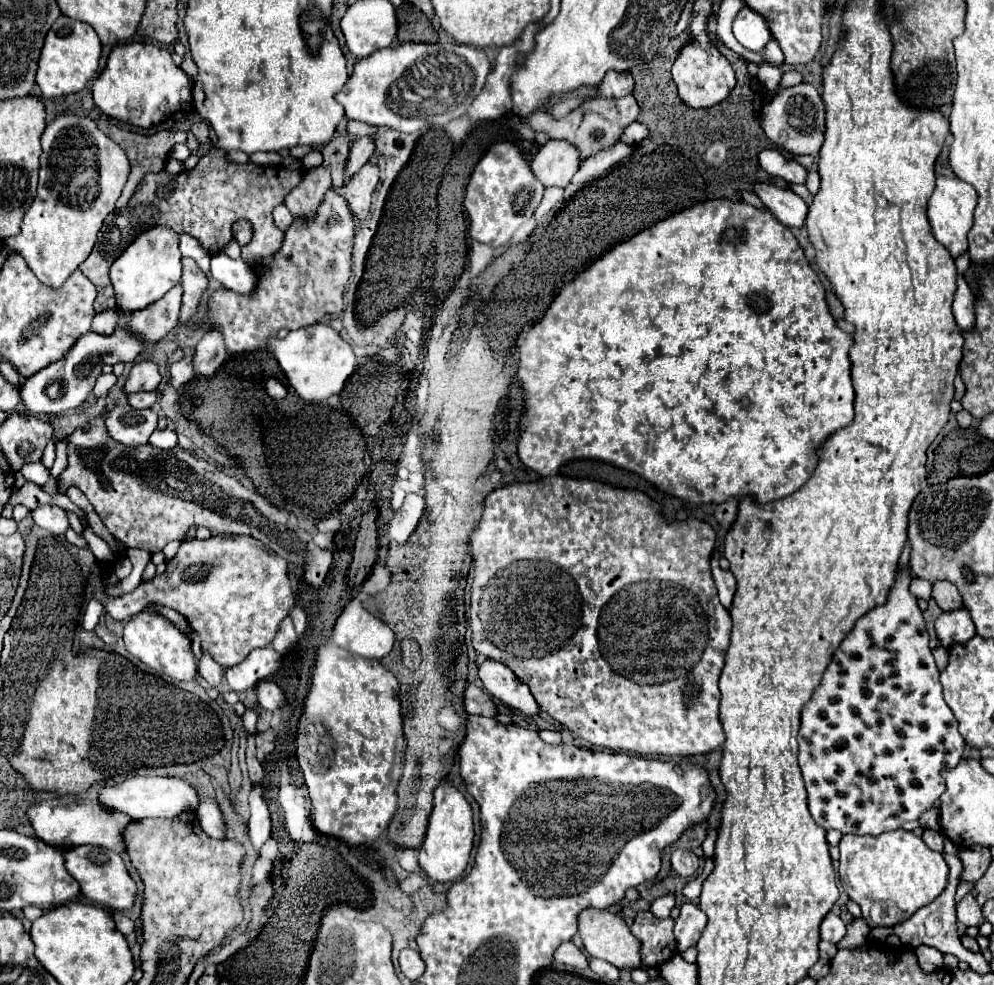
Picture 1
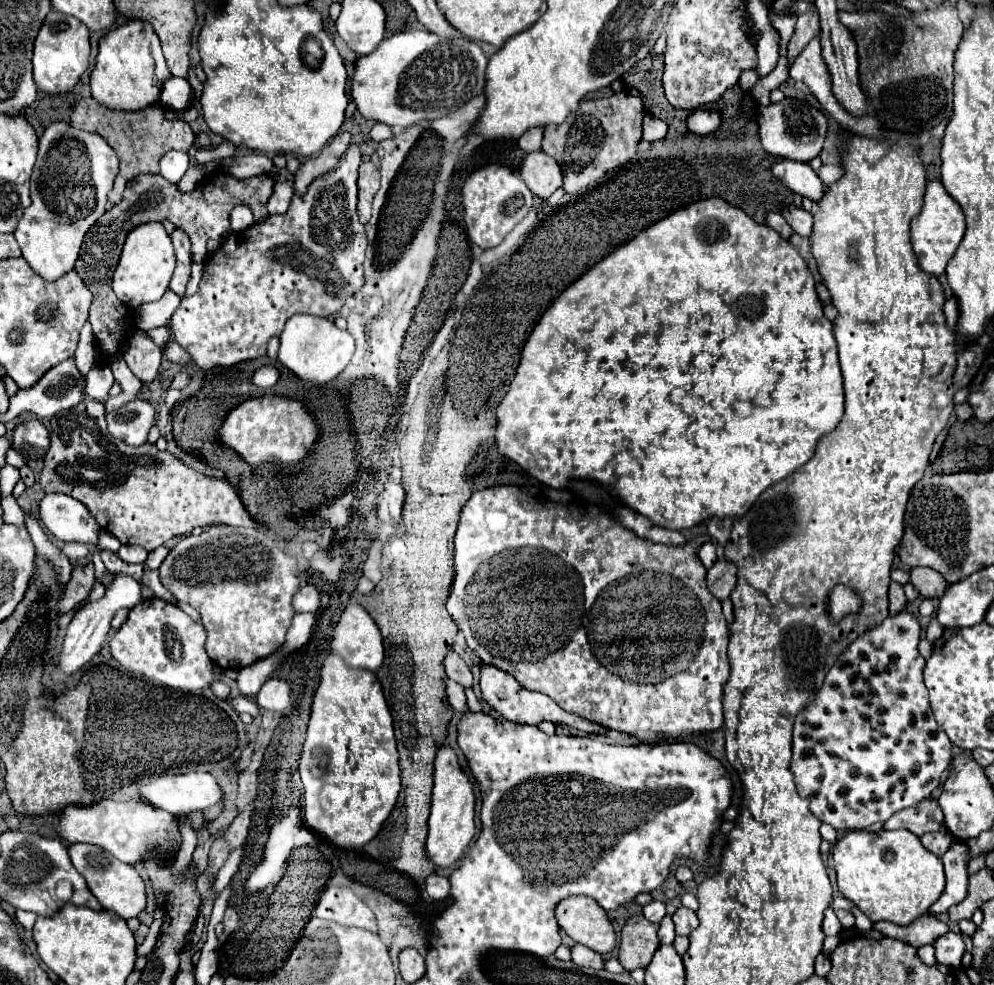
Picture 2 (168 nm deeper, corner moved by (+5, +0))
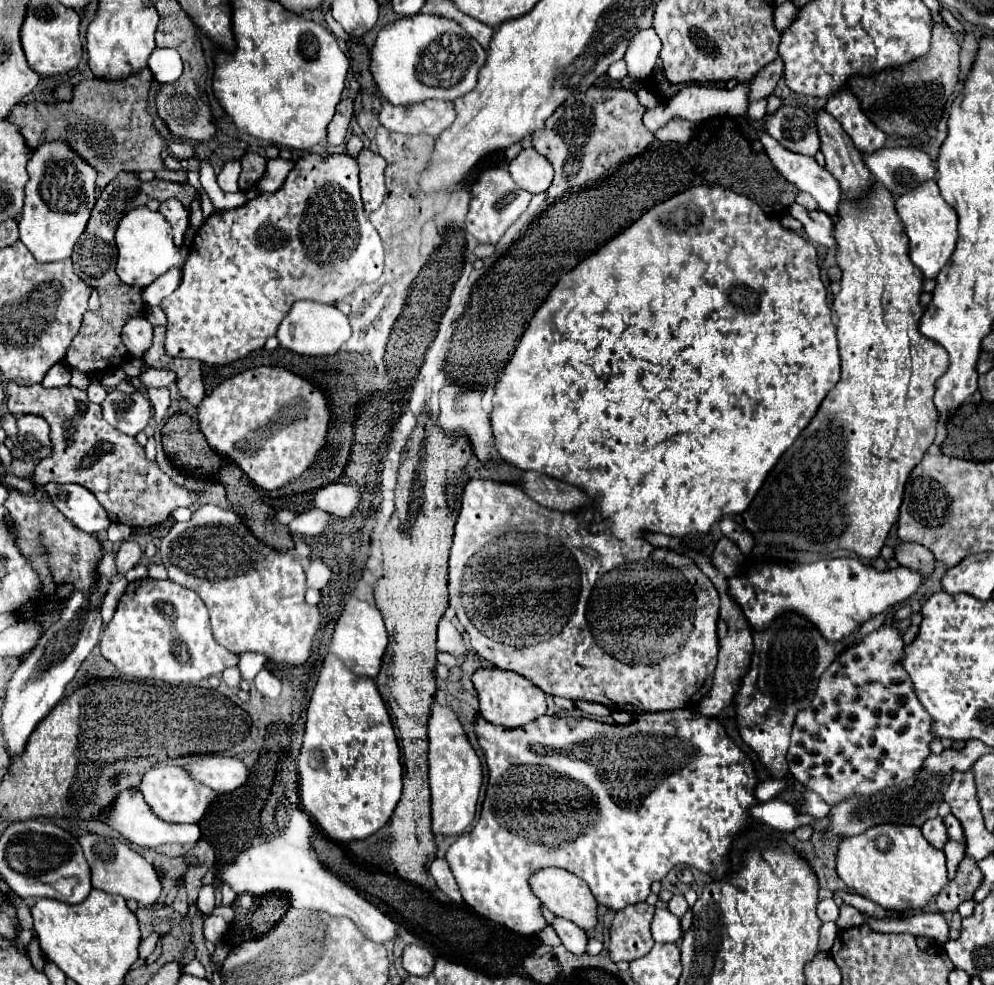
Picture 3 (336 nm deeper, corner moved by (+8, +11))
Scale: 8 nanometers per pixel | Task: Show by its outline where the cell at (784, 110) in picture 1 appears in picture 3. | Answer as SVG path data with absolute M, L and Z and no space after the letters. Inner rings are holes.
M783 105L775 115L763 119L771 137L785 149L801 155L815 155L819 151L819 135L815 119L797 107Z

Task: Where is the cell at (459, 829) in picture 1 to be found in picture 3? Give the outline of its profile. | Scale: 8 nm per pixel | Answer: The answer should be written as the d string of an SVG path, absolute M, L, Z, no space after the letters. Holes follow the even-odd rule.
M433 703L429 715L429 785L435 835L461 835L475 819L477 797L483 781L481 761L471 747L457 713L449 705Z

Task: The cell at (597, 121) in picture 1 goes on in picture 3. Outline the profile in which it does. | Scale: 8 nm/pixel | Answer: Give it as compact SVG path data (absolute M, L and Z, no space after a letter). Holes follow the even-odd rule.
M591 87L585 93L571 95L563 105L559 105L559 109L555 109L555 113L547 119L545 129L533 133L533 149L537 149L541 155L545 155L555 171L553 183L547 189L549 199L561 199L565 195L581 191L587 185L595 183L613 165L619 165L621 161L645 151L655 141L655 135L643 125L643 121L641 121L643 113L645 113L645 107L639 103L637 95L629 89Z

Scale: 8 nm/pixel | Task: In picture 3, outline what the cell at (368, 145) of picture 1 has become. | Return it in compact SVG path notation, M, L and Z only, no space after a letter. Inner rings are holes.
M307 153L303 155L293 171L287 175L285 183L279 187L279 191L267 195L267 193L259 193L255 199L247 201L243 207L237 209L229 209L229 211L215 211L207 217L207 221L197 229L191 251L187 255L187 261L181 269L181 283L179 287L173 291L173 295L169 295L167 299L163 299L161 309L167 315L167 333L165 333L165 353L169 357L193 357L199 359L201 363L207 365L227 365L233 363L245 355L249 355L255 349L261 349L265 345L265 341L277 333L277 327L281 323L281 319L289 313L291 305L299 299L309 299L309 301L319 301L319 303L337 303L341 299L345 299L349 293L353 293L359 285L365 283L373 283L375 279L379 279L383 273L383 245L379 239L377 229L371 225L369 215L363 209L363 201L359 195L359 165L355 161L355 157L349 157L347 153L337 153L337 155L315 155L315 153Z

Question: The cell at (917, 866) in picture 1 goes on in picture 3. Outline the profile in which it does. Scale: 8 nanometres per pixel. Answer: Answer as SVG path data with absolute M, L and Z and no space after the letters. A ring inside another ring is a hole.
M877 825L861 835L843 839L837 851L837 873L849 889L863 895L865 899L875 901L887 911L897 911L897 913L905 909L925 907L949 881L945 867L945 853L929 845L921 829L913 825Z

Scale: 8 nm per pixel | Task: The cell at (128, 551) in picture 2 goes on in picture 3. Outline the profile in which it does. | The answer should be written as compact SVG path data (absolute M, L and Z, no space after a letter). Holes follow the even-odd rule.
M111 523L107 533L109 533L109 541L113 541L113 543L119 543L119 541L125 541L127 537L131 537L131 529L121 523Z

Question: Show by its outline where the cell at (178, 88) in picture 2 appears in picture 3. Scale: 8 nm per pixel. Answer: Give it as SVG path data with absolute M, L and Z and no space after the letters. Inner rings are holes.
M155 49L149 57L149 69L159 83L173 83L183 73L181 57L175 49Z

